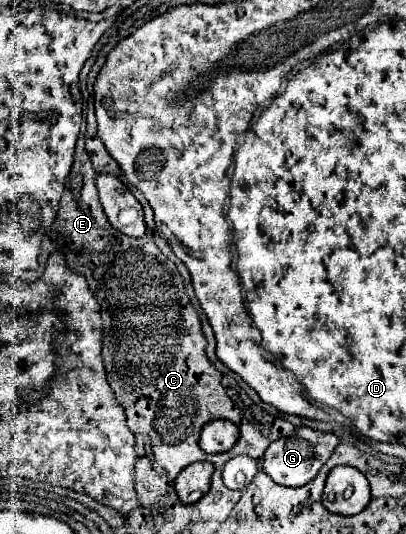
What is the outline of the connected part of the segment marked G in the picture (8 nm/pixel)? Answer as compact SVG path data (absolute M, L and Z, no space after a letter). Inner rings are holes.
M300 426L296 428L296 432L288 438L280 438L274 444L268 446L266 454L264 454L264 462L262 462L262 470L276 482L282 486L304 486L308 484L318 470L324 466L324 462L330 458L332 450L336 448L340 440L334 434L326 434L326 432L316 432L312 428Z

